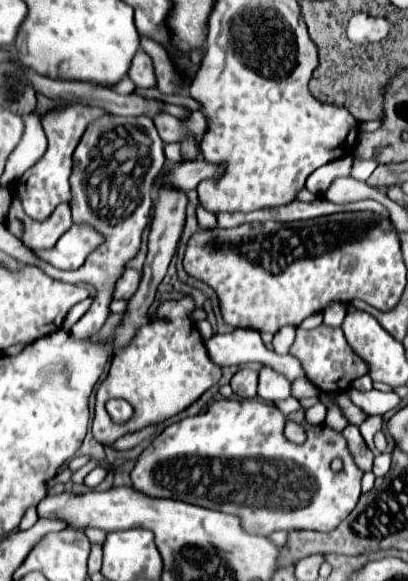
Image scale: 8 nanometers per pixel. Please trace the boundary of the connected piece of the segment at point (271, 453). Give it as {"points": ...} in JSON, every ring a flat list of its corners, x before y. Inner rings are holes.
{"points":[[257,399,215,401,205,413,171,423,139,455,131,471,133,489,137,489,139,493,145,493,149,497,179,499,199,507,233,513,241,517,241,525,245,525,249,533,265,533,265,535,279,529,287,529,287,531,335,529,357,505,361,495,361,477,363,471,357,469,357,465,353,465,353,459,349,457,341,433,333,431,327,425,309,425,305,421,303,409,301,413,283,415,273,403,263,403],[289,421,295,421,305,429,307,433,305,443,297,445,291,441,289,445,289,441,283,435,285,425],[335,457,343,459,343,469,337,473,331,469,331,461]]}

